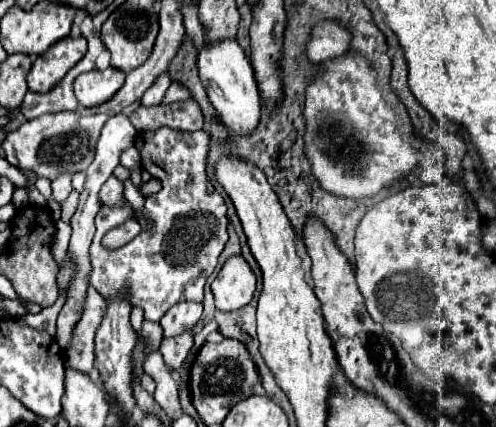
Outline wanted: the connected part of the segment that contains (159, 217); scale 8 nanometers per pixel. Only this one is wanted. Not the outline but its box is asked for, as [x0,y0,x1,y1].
[90,128,228,322]

